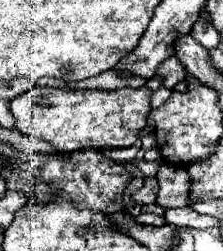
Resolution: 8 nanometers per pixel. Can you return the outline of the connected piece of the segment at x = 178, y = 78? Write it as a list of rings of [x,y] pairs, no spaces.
[[[174,56],[174,58],[170,58],[170,60],[166,60],[166,62],[162,62],[162,64],[160,64],[160,68],[158,68],[158,76],[162,76],[164,86],[172,90],[178,82],[182,82],[182,80],[184,80],[186,70],[182,68],[180,60]]]

